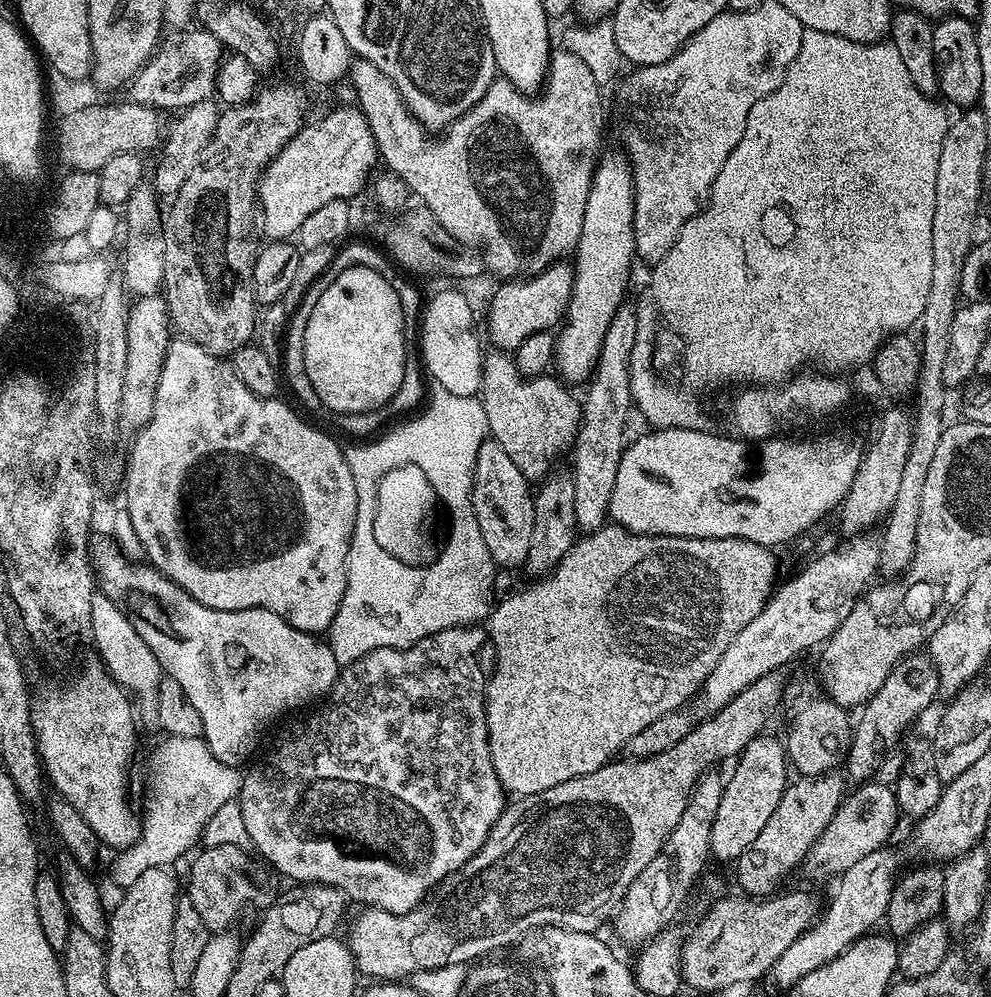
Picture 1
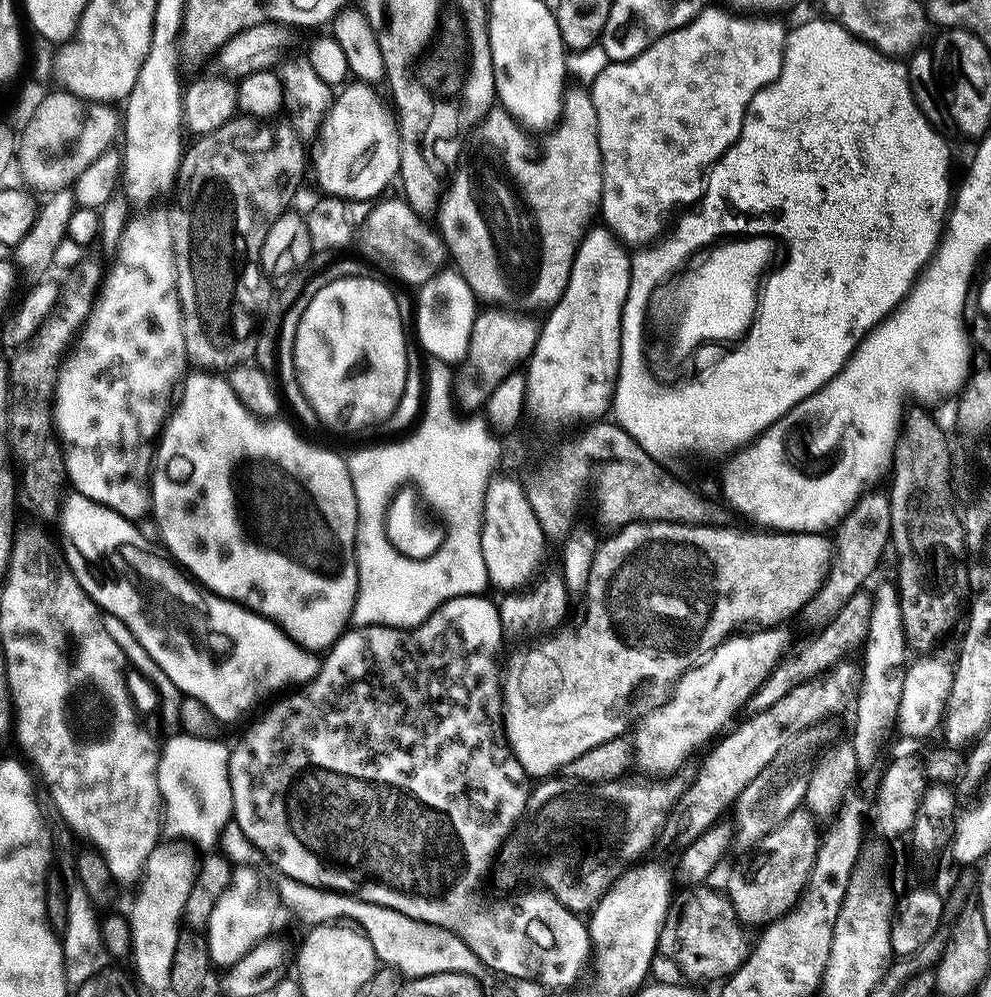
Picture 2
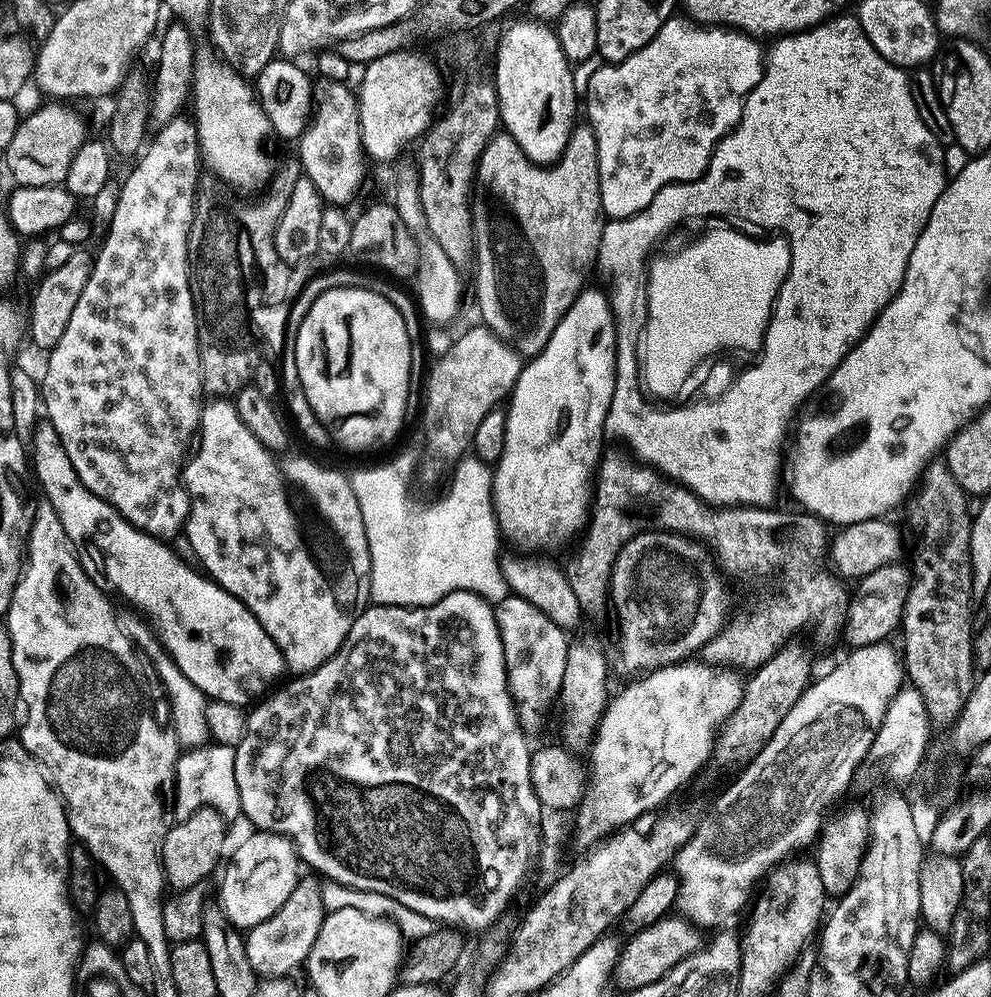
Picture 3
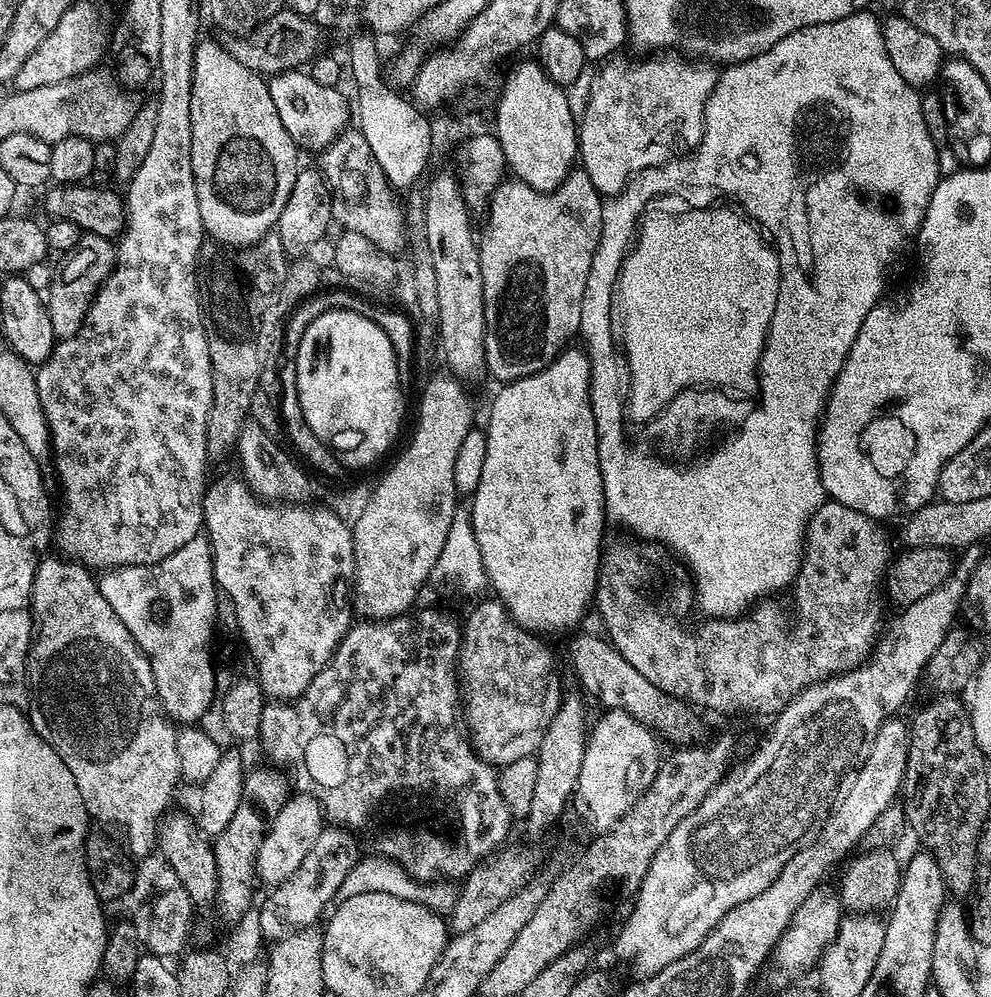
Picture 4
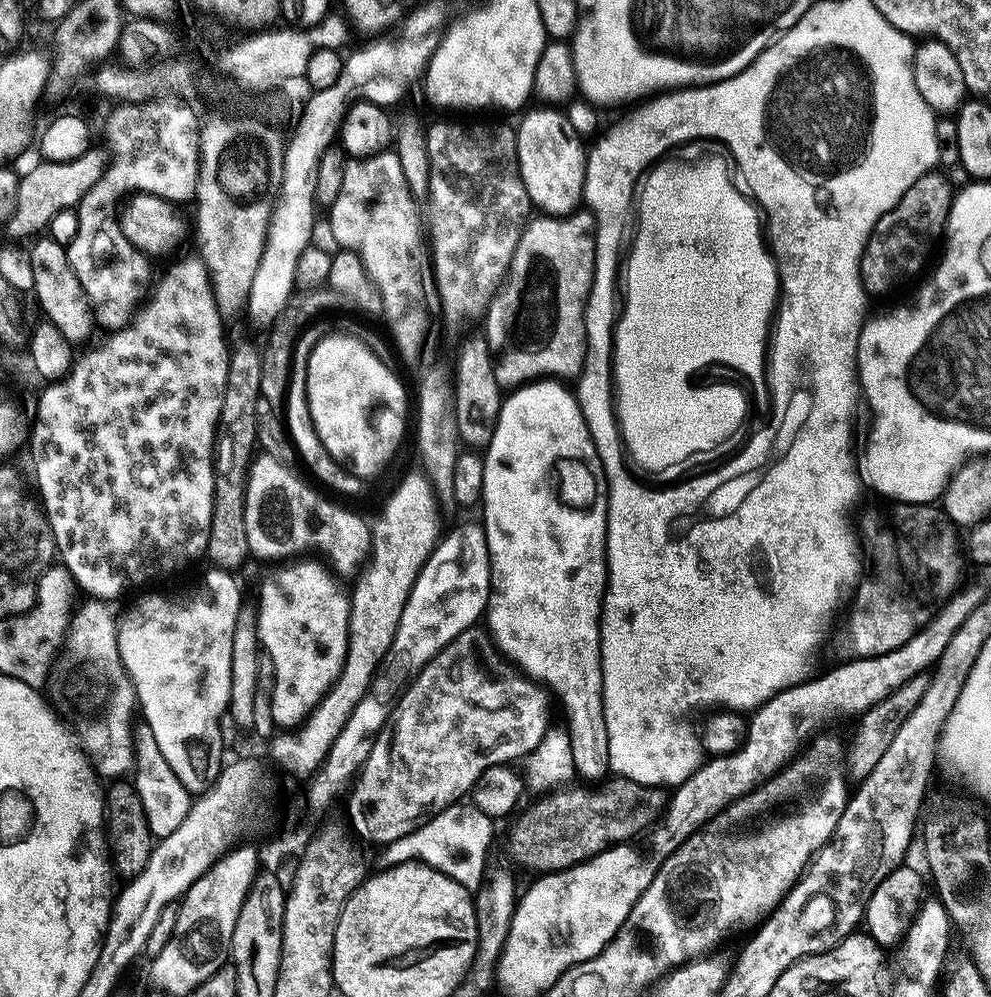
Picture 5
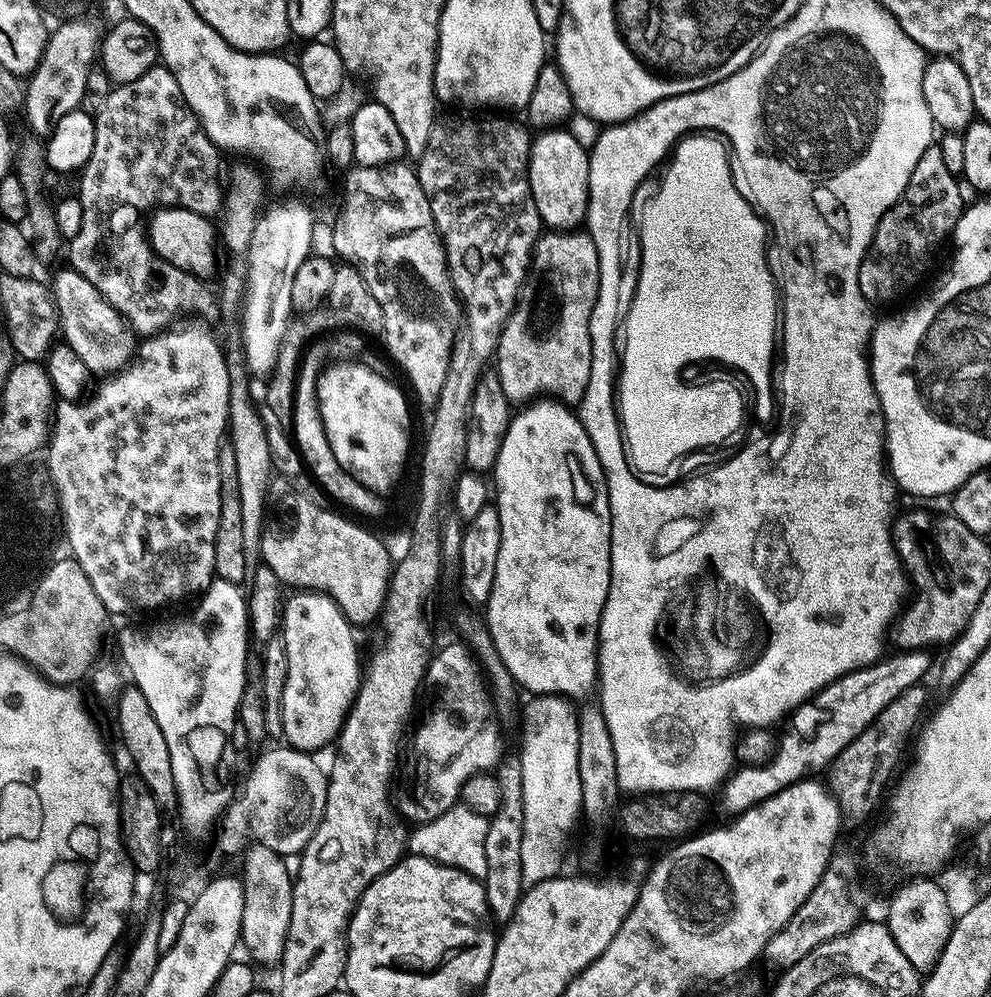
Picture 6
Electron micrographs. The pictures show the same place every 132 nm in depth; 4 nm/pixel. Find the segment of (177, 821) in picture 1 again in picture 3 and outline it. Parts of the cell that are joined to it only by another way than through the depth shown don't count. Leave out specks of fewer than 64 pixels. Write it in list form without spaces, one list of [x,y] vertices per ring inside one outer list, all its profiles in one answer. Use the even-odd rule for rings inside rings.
[[[207,744],[185,751],[176,764],[176,792],[173,800],[173,819],[185,820],[201,807],[218,809],[225,821],[239,819],[242,814],[237,779],[234,778],[236,749]]]

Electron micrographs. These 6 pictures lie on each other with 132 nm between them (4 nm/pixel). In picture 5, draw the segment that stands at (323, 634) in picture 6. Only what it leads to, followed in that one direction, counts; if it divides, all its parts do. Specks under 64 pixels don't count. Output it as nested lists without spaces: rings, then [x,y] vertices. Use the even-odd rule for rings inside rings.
[[[296,558],[273,567],[276,569],[260,584],[260,604],[256,608],[260,647],[274,670],[272,717],[276,728],[280,730],[291,730],[303,724],[304,719],[316,709],[320,699],[338,678],[348,649],[349,593],[346,588],[344,592],[343,586],[339,584],[341,581],[327,563],[319,559],[304,559],[308,558]]]

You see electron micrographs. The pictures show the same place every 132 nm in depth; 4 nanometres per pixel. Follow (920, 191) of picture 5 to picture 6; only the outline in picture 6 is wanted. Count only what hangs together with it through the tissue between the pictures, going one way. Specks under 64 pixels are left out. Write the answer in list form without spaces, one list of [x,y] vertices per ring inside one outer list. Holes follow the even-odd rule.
[[[933,146],[918,158],[906,190],[878,222],[872,244],[858,270],[858,286],[873,306],[892,304],[900,300],[920,279],[932,264],[932,255],[944,239],[956,231],[956,224],[965,206],[958,194],[958,179],[946,170],[942,163],[942,150]]]

